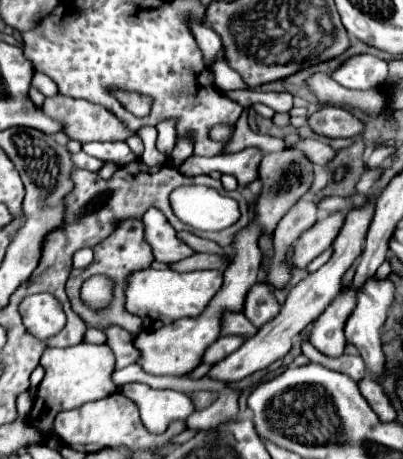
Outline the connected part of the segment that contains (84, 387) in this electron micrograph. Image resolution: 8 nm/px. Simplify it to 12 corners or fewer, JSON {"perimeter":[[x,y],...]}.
{"perimeter":[[108,345],[46,349],[28,415],[44,437],[58,411],[116,391]]}

